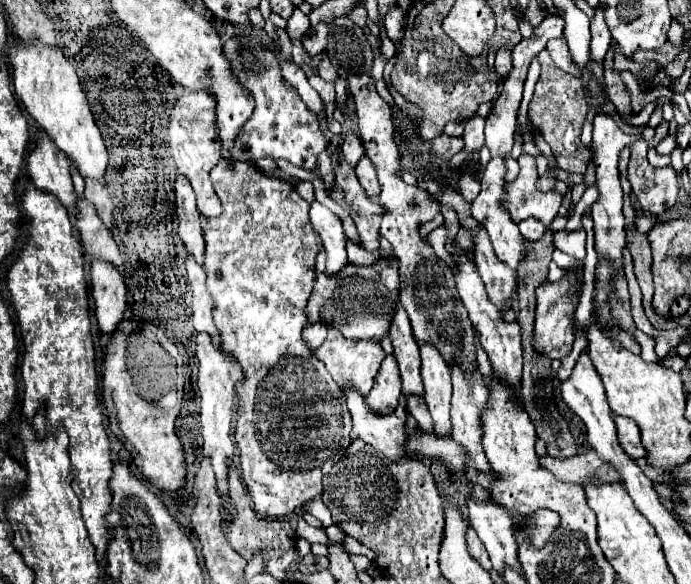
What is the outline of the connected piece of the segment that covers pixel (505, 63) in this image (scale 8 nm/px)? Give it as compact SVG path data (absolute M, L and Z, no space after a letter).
M500 48L500 52L496 52L494 66L498 76L506 76L506 72L510 70L510 48Z

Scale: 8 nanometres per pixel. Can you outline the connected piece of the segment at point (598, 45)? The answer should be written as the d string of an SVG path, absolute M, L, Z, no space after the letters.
M596 6L596 14L590 20L590 32L592 32L592 42L590 42L592 54L596 54L596 56L592 56L592 60L604 58L610 48L612 36L610 36L606 22L604 22L604 8L600 8L600 6Z

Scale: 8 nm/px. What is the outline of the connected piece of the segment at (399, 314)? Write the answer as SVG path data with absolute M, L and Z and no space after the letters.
M398 304L396 314L392 318L390 340L392 340L392 346L394 346L394 356L396 356L398 366L400 366L404 396L422 394L418 344L412 338L412 328L410 328L410 322L408 322L408 314L400 304Z

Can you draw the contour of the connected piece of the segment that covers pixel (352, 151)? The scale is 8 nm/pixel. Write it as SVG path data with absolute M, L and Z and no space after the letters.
M348 132L342 140L342 150L344 150L344 158L352 160L352 166L356 166L356 162L360 160L360 156L364 154L364 146L360 142L360 138L354 132Z

